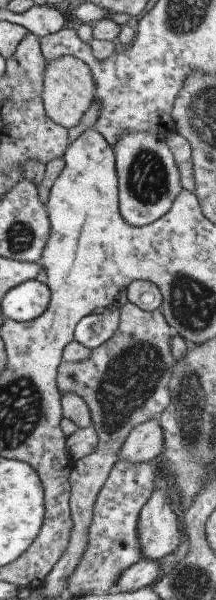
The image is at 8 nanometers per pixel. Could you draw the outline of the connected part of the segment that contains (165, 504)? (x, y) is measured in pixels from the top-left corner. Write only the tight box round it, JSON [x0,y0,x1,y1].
[136,481,181,560]

